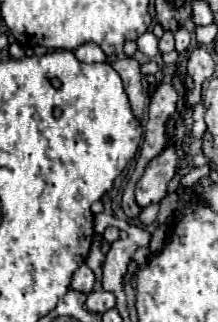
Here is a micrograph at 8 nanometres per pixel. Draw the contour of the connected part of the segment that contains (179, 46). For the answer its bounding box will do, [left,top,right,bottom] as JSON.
[174,26,190,52]

